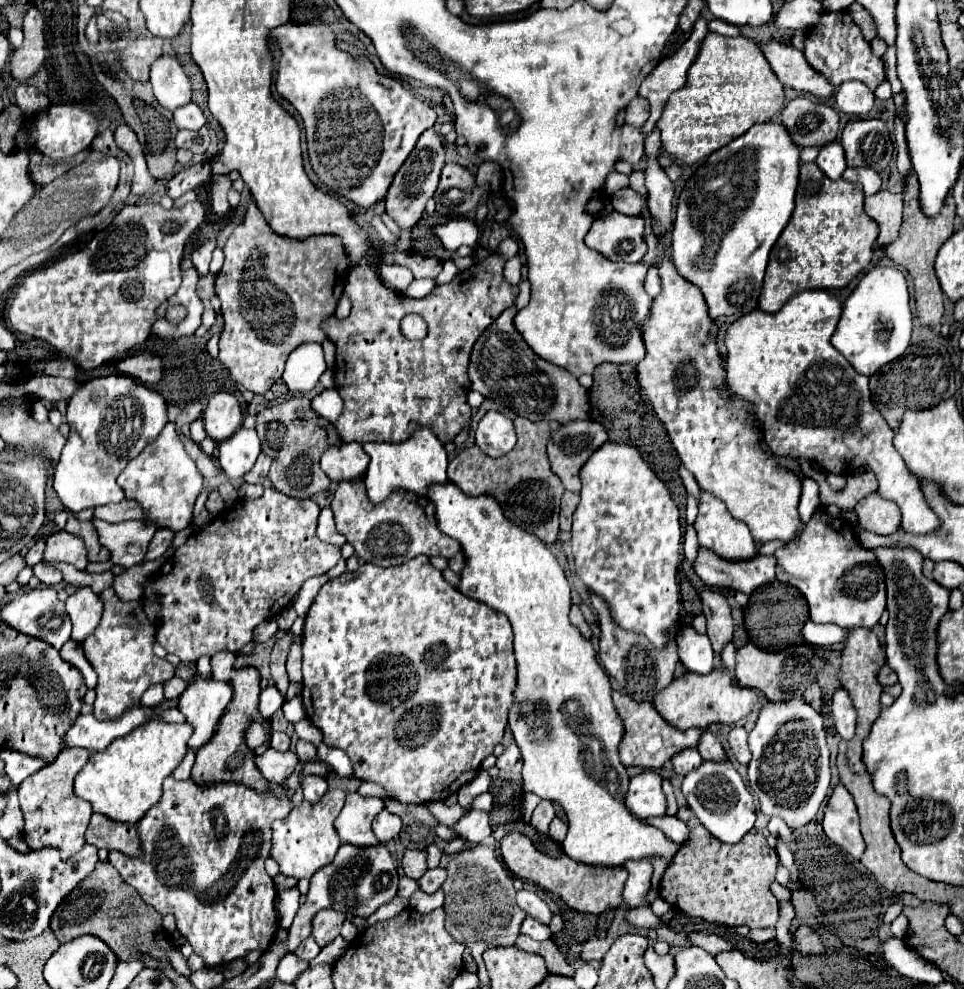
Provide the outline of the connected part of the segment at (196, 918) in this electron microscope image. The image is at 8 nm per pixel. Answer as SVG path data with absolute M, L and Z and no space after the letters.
M298 762L296 770L282 782L282 786L286 788L286 794L284 796L276 796L274 792L256 792L254 788L246 788L244 784L236 784L236 782L208 782L208 784L196 784L192 778L188 780L176 780L174 776L168 776L164 780L164 792L162 792L162 798L158 804L154 804L144 816L142 820L136 824L138 828L138 836L140 836L140 846L142 846L142 856L140 858L132 858L132 856L126 856L118 850L112 850L110 856L108 856L108 862L120 872L120 876L136 888L136 892L142 896L142 900L146 904L150 904L156 912L160 912L162 916L164 914L172 914L176 918L176 926L178 926L178 932L190 942L190 946L194 948L194 952L204 960L206 966L222 966L222 964L228 964L232 960L238 960L238 958L244 958L250 950L260 950L264 952L268 948L268 944L272 942L272 934L276 936L278 932L278 914L276 914L276 888L274 888L274 882L272 878L266 874L264 870L264 860L268 858L268 852L270 852L270 838L272 838L272 822L278 820L278 818L284 818L290 814L292 810L292 796L298 788L298 776L300 776L300 770L306 762Z

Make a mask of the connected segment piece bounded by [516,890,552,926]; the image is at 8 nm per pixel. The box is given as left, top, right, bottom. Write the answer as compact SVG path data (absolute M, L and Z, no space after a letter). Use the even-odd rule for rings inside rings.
M520 890L516 894L516 902L518 902L520 908L524 908L530 916L534 916L536 920L540 920L542 924L546 924L546 926L550 924L552 910L548 908L548 904L538 894L534 894L530 890Z

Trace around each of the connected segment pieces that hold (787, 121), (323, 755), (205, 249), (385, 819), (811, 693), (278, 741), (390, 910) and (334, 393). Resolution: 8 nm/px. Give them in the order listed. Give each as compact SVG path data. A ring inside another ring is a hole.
M798 96L786 104L780 114L782 126L790 132L796 146L826 146L836 140L840 130L838 112L824 104Z
M320 744L318 746L318 760L326 762L330 768L334 768L336 774L342 776L342 778L352 778L354 776L352 762L350 762L350 758L348 758L348 754L344 750Z
M210 238L204 246L200 246L198 250L192 252L192 262L194 262L194 266L196 266L196 270L198 270L200 276L208 274L208 264L210 264L214 248L216 248L216 238Z
M382 810L376 818L374 818L374 824L372 824L372 830L374 834L378 836L380 842L386 842L386 840L392 840L400 834L400 828L402 828L402 822L396 814L390 814L388 810Z
M812 682L812 684L806 688L804 700L808 700L808 704L812 704L812 708L816 708L818 712L822 710L822 690L820 690L818 682Z
M272 732L270 734L270 746L276 750L288 750L290 748L290 738L284 732Z
M395 896L391 901L382 905L374 914L366 920L366 926L372 926L377 922L390 919L409 907L409 900Z
M330 388L312 400L312 408L316 408L318 416L324 416L328 422L336 422L342 412L342 398L336 388Z

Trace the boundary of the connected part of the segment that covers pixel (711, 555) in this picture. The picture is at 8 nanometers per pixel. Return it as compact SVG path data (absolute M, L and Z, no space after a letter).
M698 546L698 556L694 560L694 572L706 586L742 590L752 594L760 584L776 578L776 558L756 554L752 560L726 560L716 552Z

